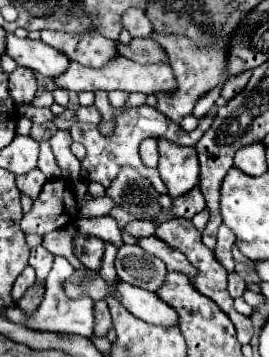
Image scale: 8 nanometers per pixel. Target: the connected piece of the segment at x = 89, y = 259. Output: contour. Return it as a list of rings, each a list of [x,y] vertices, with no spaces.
[[[78,234],[74,240],[74,252],[86,268],[100,270],[100,260],[104,256],[104,242],[100,238]]]

